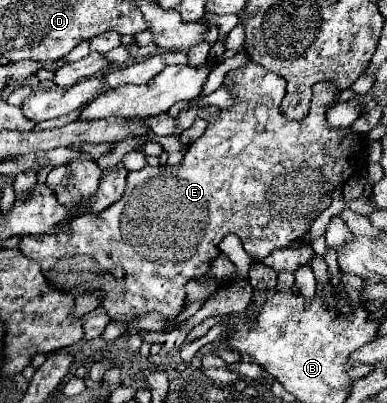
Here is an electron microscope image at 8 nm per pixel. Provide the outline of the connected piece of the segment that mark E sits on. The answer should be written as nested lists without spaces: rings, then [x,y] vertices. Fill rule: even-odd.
[[[252,60],[230,70],[224,78],[224,86],[232,94],[232,108],[220,110],[218,116],[208,120],[208,128],[188,146],[180,166],[144,166],[142,170],[130,172],[122,200],[104,212],[74,218],[74,222],[68,222],[70,228],[60,234],[24,236],[20,240],[18,248],[22,254],[40,262],[44,276],[54,288],[64,290],[74,298],[98,290],[104,300],[102,308],[106,308],[114,322],[128,322],[146,312],[176,318],[188,302],[186,284],[208,276],[210,264],[220,254],[216,244],[220,244],[224,236],[234,232],[242,240],[250,258],[260,262],[274,250],[288,248],[294,240],[302,238],[310,230],[314,218],[328,208],[330,194],[358,174],[358,168],[364,168],[366,140],[358,136],[354,138],[350,128],[332,128],[324,118],[324,110],[338,104],[340,90],[334,82],[324,80],[314,86],[312,108],[302,122],[292,122],[278,110],[278,104],[286,94],[286,80]],[[112,266],[122,266],[126,270],[124,280],[118,282],[108,274]]]

